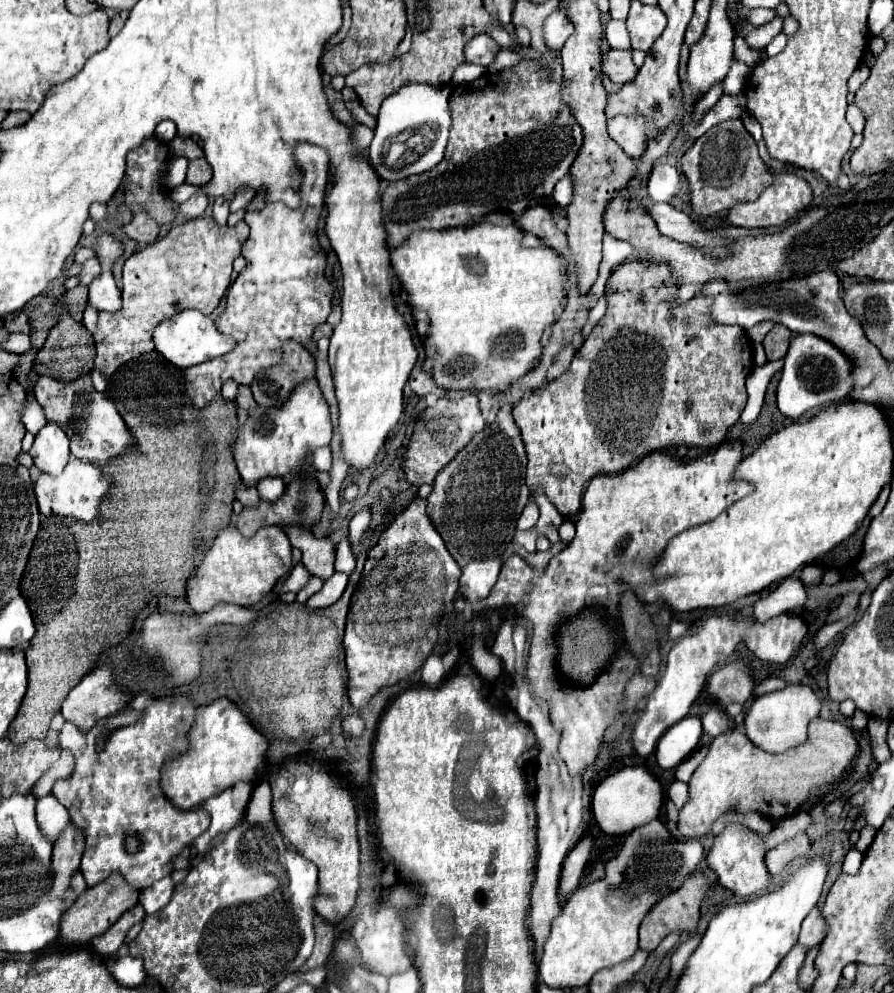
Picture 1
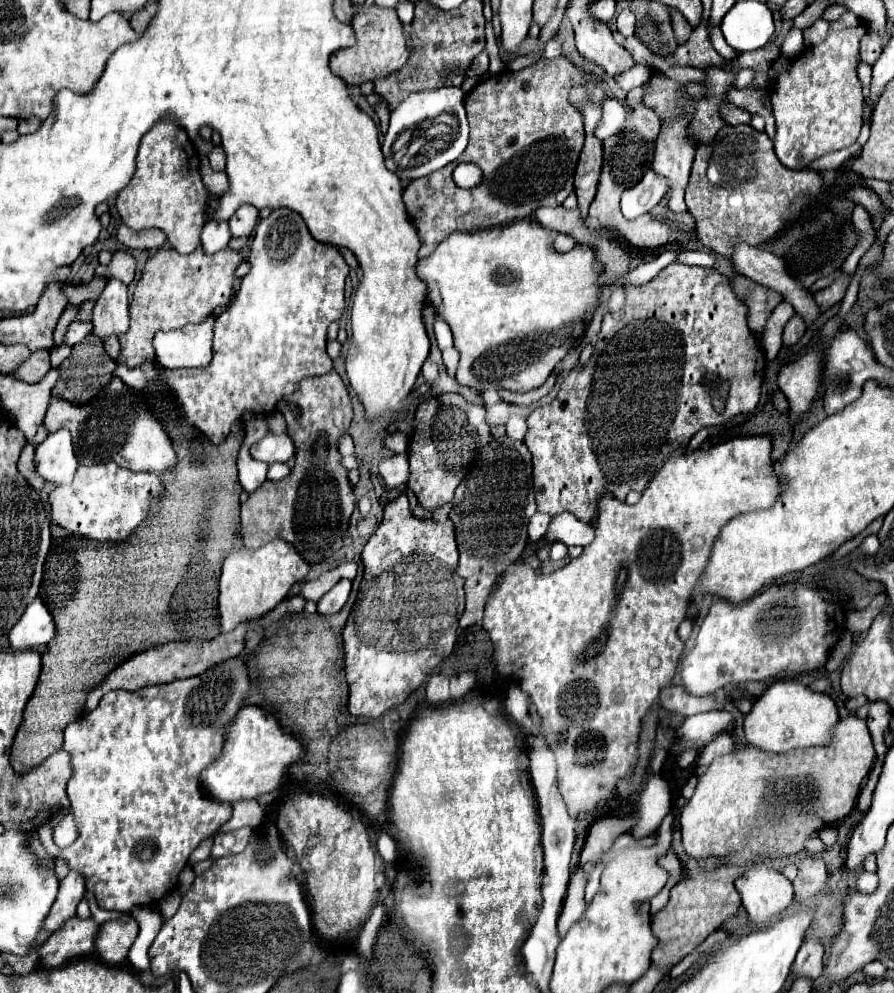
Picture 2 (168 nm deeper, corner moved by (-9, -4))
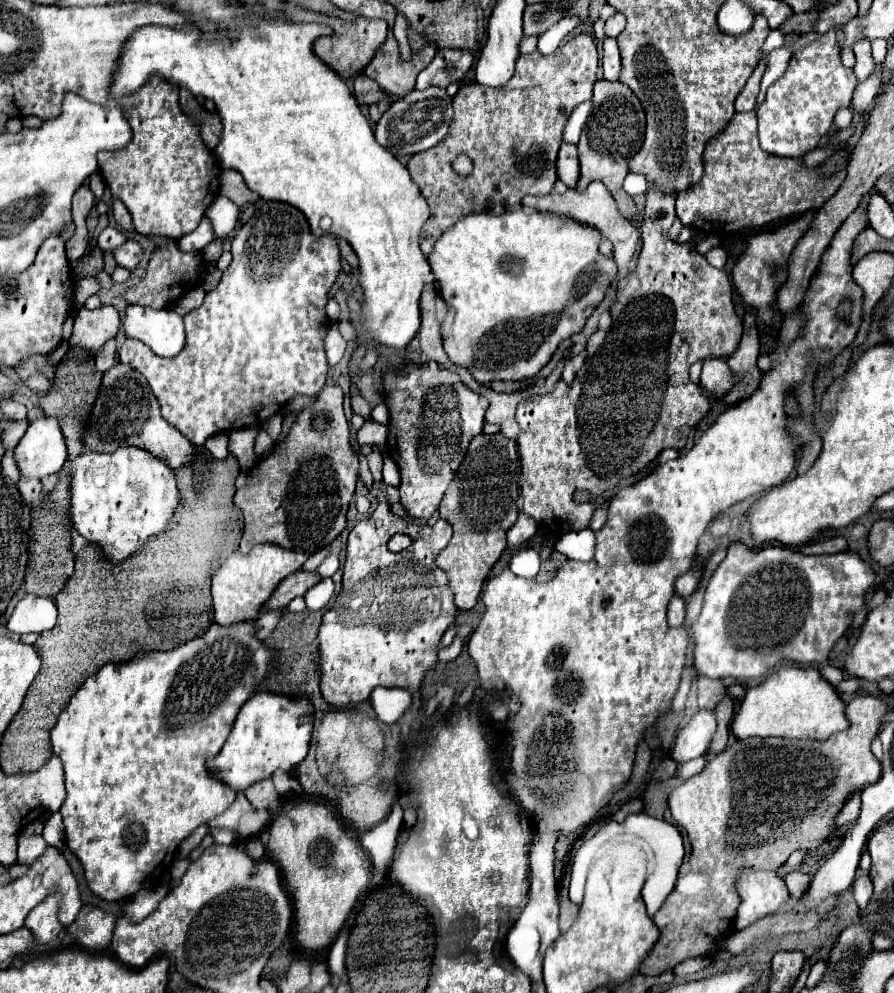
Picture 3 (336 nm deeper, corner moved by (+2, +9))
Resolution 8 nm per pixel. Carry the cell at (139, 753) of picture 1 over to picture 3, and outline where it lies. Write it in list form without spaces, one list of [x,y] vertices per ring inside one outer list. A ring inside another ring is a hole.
[[[238,622],[232,626],[224,626],[224,628],[220,624],[212,624],[208,628],[208,632],[204,632],[200,638],[194,638],[174,650],[152,652],[152,654],[134,658],[124,664],[106,664],[104,668],[100,668],[100,672],[92,674],[80,686],[80,690],[72,696],[70,706],[66,706],[64,714],[58,716],[58,722],[50,732],[50,742],[52,742],[54,754],[58,754],[64,764],[64,776],[66,776],[68,796],[60,808],[60,814],[64,818],[64,840],[66,840],[66,846],[82,862],[88,886],[96,896],[100,896],[104,900],[122,900],[122,898],[136,894],[140,888],[158,886],[158,882],[166,876],[166,870],[170,868],[170,862],[172,862],[174,852],[176,852],[178,844],[182,842],[182,838],[186,838],[200,824],[206,824],[210,818],[222,814],[234,802],[236,792],[230,786],[224,786],[224,782],[214,780],[210,776],[210,772],[206,768],[206,760],[216,756],[216,752],[220,752],[220,748],[224,746],[240,706],[252,696],[254,688],[264,678],[264,674],[268,670],[270,656],[272,656],[272,650],[268,650],[260,640],[254,638],[252,622]]]

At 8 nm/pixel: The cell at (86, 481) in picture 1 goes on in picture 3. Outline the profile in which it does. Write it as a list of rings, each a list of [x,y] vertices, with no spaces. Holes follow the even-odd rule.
[[[126,446],[110,454],[84,452],[80,454],[80,458],[76,456],[74,460],[68,460],[64,464],[64,468],[58,472],[58,480],[60,478],[66,478],[70,484],[68,514],[74,528],[88,542],[100,544],[106,556],[116,564],[126,560],[132,552],[136,552],[148,536],[162,532],[172,520],[172,514],[178,506],[178,488],[174,472],[168,466],[164,466],[164,462],[160,462],[158,458],[152,458],[152,454],[148,454],[146,450],[136,450],[134,446]]]

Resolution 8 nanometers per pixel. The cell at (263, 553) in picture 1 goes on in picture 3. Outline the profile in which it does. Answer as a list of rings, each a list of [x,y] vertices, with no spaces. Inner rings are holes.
[[[256,544],[248,554],[242,554],[240,550],[232,552],[226,562],[218,568],[218,572],[212,576],[212,598],[214,598],[214,614],[216,624],[230,626],[234,622],[254,620],[258,618],[260,606],[270,598],[278,582],[282,582],[288,574],[300,570],[300,566],[306,562],[306,554],[298,554],[286,548],[280,548],[278,544]]]

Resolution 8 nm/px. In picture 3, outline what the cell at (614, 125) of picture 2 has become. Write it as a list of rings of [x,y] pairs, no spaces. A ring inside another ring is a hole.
[[[592,100],[582,102],[582,104],[570,114],[568,124],[566,124],[566,128],[564,128],[564,142],[572,142],[572,144],[578,142],[578,138],[580,138],[580,134],[582,134],[582,130],[584,130],[586,118],[590,116],[590,112],[592,112]]]

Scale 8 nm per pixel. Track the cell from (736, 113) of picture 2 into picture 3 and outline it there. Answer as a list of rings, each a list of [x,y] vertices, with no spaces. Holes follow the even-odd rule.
[[[766,56],[758,62],[758,68],[752,72],[752,76],[746,82],[746,86],[738,94],[738,98],[736,98],[736,112],[750,112],[750,110],[754,110],[764,70],[766,70]]]

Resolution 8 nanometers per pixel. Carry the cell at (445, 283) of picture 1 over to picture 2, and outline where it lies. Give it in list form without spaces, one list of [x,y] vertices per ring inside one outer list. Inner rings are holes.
[[[525,217],[503,227],[481,229],[475,233],[451,233],[427,259],[419,261],[417,273],[429,285],[429,299],[433,305],[439,305],[441,301],[439,317],[447,321],[453,331],[455,349],[461,355],[457,367],[457,381],[461,385],[479,391],[509,389],[525,393],[537,389],[583,337],[587,317],[593,315],[601,303],[599,277],[603,265],[587,245],[575,245],[571,251],[559,253],[553,249],[551,241],[553,237],[547,227]]]

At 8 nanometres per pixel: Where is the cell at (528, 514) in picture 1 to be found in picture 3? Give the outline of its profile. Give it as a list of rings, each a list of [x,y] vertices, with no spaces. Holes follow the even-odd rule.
[[[520,512],[516,524],[508,530],[508,544],[518,546],[518,544],[530,540],[534,536],[534,532],[536,532],[536,520],[530,518],[528,514]]]

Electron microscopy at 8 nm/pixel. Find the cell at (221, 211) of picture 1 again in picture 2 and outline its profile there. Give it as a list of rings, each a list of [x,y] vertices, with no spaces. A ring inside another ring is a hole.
[[[207,221],[207,225],[203,227],[201,241],[203,241],[203,251],[207,255],[213,255],[225,249],[229,239],[231,239],[231,233],[227,227],[227,221]]]

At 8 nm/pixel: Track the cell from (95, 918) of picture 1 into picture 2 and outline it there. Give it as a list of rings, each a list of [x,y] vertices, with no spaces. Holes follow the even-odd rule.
[[[73,917],[55,935],[51,935],[41,947],[37,947],[37,957],[47,967],[59,967],[67,959],[89,955],[95,947],[95,935],[99,925],[93,919]]]

